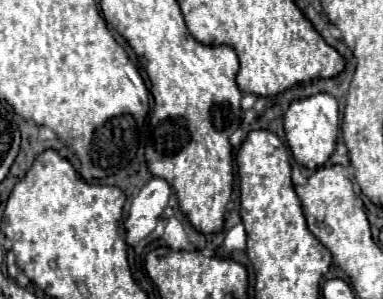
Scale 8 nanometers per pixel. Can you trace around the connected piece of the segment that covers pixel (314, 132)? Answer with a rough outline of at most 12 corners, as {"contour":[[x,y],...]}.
{"contour":[[319,92],[283,115],[299,166],[315,170],[335,150],[337,100]]}

